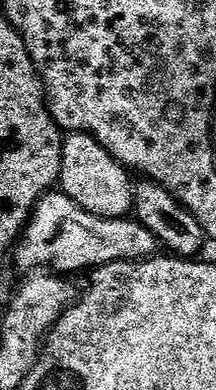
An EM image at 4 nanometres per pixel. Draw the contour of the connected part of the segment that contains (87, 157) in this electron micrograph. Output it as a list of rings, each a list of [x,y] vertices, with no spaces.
[[[70,133],[63,141],[60,192],[97,217],[128,217],[133,213],[135,181],[130,170],[87,133]]]

